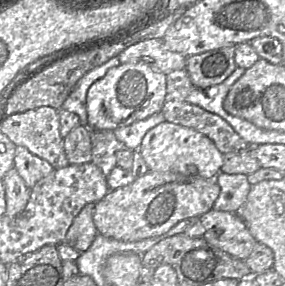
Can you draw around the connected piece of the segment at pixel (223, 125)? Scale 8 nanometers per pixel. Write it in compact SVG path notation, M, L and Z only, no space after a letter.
M186 69L166 74L166 96L161 111L165 121L202 133L213 141L223 155L249 147L247 142L223 118L187 101L187 96L193 87Z

